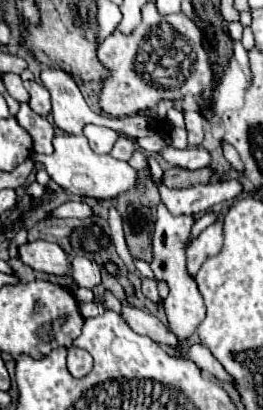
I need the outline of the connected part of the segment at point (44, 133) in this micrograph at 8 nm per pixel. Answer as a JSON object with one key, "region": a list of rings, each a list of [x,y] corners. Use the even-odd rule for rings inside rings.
{"region":[[[21,103],[21,109],[17,113],[17,121],[29,131],[29,135],[33,137],[33,151],[35,153],[53,153],[53,135],[55,135],[55,129],[53,125],[31,111],[31,107],[27,103]]]}

